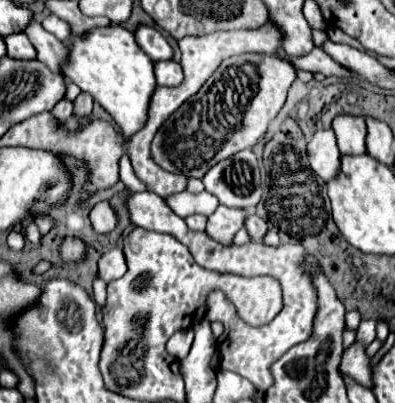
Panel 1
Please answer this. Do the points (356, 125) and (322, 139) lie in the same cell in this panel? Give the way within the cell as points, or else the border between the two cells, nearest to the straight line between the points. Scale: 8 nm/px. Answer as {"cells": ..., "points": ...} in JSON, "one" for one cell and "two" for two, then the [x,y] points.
{"cells":"two","points":[[332,129],[332,131],[335,131],[337,144],[339,145],[339,150],[341,151],[342,155]]}

